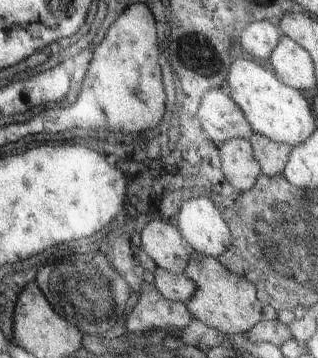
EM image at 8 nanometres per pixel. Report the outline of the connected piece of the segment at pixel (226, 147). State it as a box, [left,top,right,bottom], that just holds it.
[217,139,261,193]

